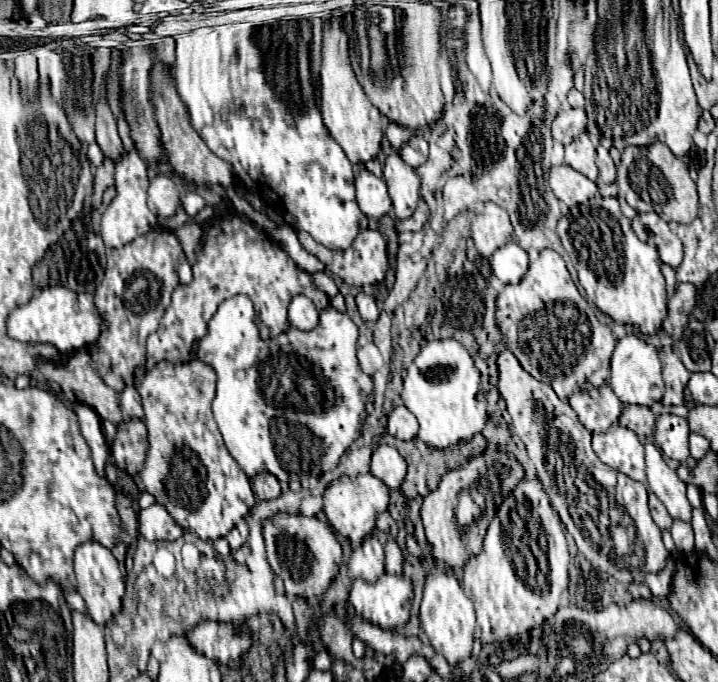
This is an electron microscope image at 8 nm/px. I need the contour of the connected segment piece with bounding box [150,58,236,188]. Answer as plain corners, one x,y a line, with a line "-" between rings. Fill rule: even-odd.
154,58
154,68
152,68
150,76
152,76
152,102
156,106
156,122
162,132
162,144
166,148
168,162
174,166
174,170
178,174
194,180
196,184
220,184
224,188
232,188
236,182
234,168
226,160
222,160
214,152
210,152
206,142
192,128
188,108
184,106
184,102
180,100
180,96
176,92
176,86
170,76
170,68

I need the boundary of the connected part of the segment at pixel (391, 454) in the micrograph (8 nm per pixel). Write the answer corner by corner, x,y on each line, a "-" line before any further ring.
380,444
374,454
372,454
372,464
370,464
370,472
382,480
390,490
400,490
404,478
406,478
406,460
402,458
402,454
388,446
388,444

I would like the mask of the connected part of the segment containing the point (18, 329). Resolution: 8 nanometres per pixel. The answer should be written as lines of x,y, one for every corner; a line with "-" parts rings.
52,286
40,290
40,294
36,294
28,304
14,308
6,320
6,330
12,340
26,344
52,344
62,354
68,354
92,344
102,330
102,320
98,320
98,312
94,312
90,294
78,296
62,286

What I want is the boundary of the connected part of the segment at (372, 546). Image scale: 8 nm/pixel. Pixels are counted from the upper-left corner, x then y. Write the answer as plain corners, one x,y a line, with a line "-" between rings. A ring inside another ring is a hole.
366,536
362,546
352,552
348,560
348,576
350,580
362,578
366,582
378,580
385,573
384,546
376,536

